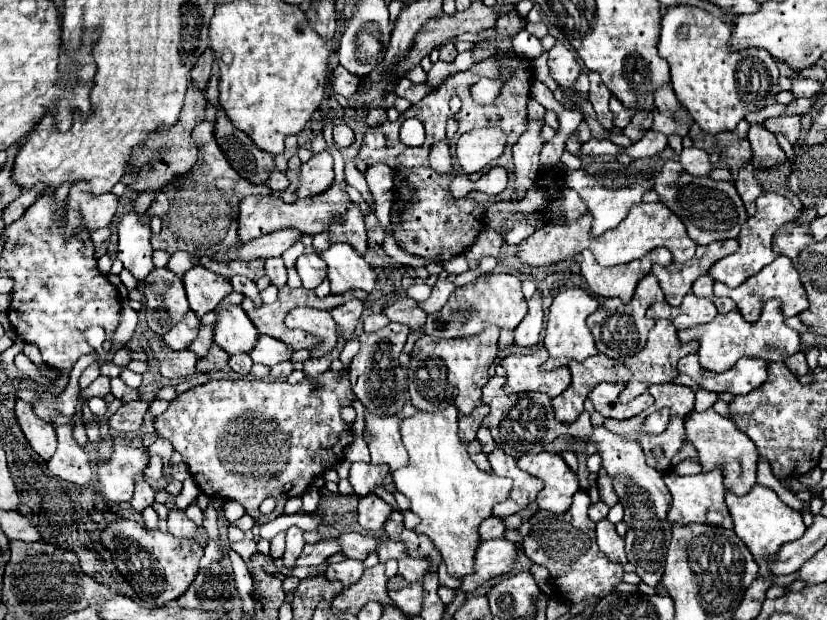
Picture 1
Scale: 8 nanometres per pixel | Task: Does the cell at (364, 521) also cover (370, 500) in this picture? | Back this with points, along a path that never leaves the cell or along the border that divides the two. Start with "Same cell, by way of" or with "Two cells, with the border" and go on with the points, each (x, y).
Same cell, by way of (365, 511)

